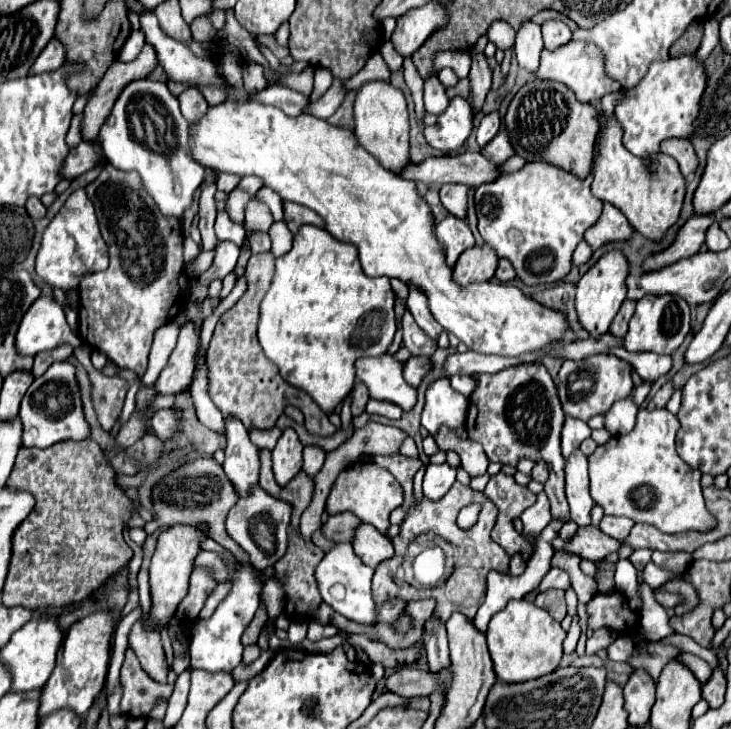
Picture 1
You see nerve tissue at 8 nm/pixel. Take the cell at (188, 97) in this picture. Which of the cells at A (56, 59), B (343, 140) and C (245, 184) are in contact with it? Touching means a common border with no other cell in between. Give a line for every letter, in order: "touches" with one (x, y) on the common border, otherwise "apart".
A: apart
B: touches (201, 117)
C: apart

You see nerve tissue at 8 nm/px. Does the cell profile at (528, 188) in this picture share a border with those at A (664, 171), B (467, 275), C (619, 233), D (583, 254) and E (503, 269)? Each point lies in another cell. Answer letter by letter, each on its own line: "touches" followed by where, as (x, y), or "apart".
A: touches (591, 190)
B: touches (493, 249)
C: touches (595, 221)
D: touches (575, 249)
E: touches (511, 264)

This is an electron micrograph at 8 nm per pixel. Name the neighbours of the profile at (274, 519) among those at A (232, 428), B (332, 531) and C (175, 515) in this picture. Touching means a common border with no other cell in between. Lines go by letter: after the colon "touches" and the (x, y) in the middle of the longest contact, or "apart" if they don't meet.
A: touches (249, 489)
B: apart
C: touches (231, 535)

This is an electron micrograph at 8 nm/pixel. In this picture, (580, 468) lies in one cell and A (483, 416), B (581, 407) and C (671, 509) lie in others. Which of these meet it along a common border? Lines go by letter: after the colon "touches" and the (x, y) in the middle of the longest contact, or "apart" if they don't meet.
A: touches (565, 491)
B: apart
C: touches (588, 482)

